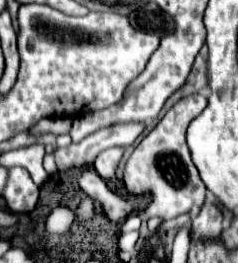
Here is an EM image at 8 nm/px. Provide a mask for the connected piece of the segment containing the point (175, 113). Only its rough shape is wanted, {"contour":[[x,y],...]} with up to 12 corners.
{"contour":[[181,98],[125,164],[129,194],[145,214],[197,210],[207,188],[185,130],[207,106]]}

